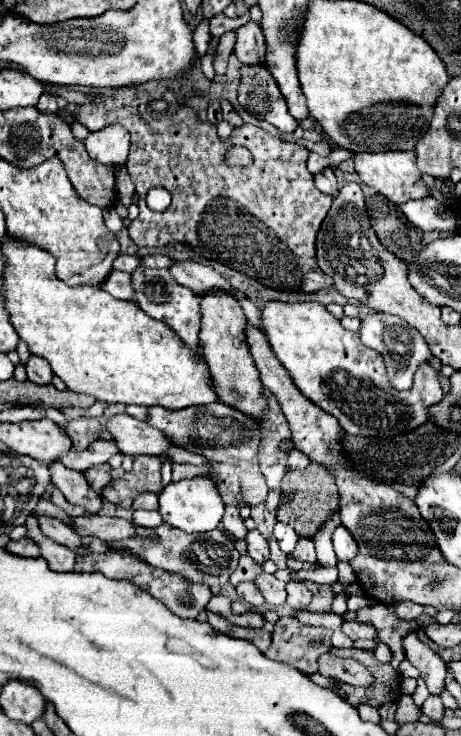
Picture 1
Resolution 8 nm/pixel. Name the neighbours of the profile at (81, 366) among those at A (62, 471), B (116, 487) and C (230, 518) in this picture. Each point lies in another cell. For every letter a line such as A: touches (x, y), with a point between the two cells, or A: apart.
A: apart
B: apart
C: touches (183, 408)

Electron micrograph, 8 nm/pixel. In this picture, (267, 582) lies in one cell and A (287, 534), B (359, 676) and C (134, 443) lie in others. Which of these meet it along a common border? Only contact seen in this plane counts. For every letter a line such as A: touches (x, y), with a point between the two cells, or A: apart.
A: apart
B: apart
C: apart

